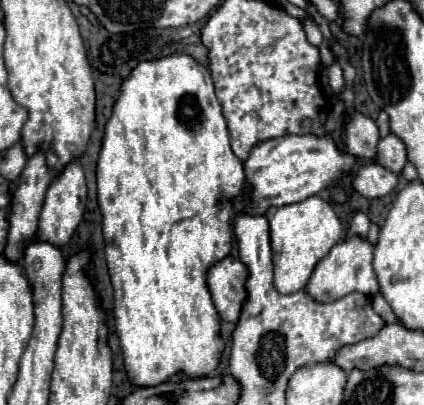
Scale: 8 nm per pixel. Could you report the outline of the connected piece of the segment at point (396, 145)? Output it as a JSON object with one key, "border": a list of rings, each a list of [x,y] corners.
{"border":[[[388,135],[384,139],[380,139],[378,143],[378,151],[376,151],[376,159],[374,159],[378,165],[386,167],[388,171],[400,175],[404,165],[406,165],[406,147],[404,143],[396,137],[396,135]]]}

